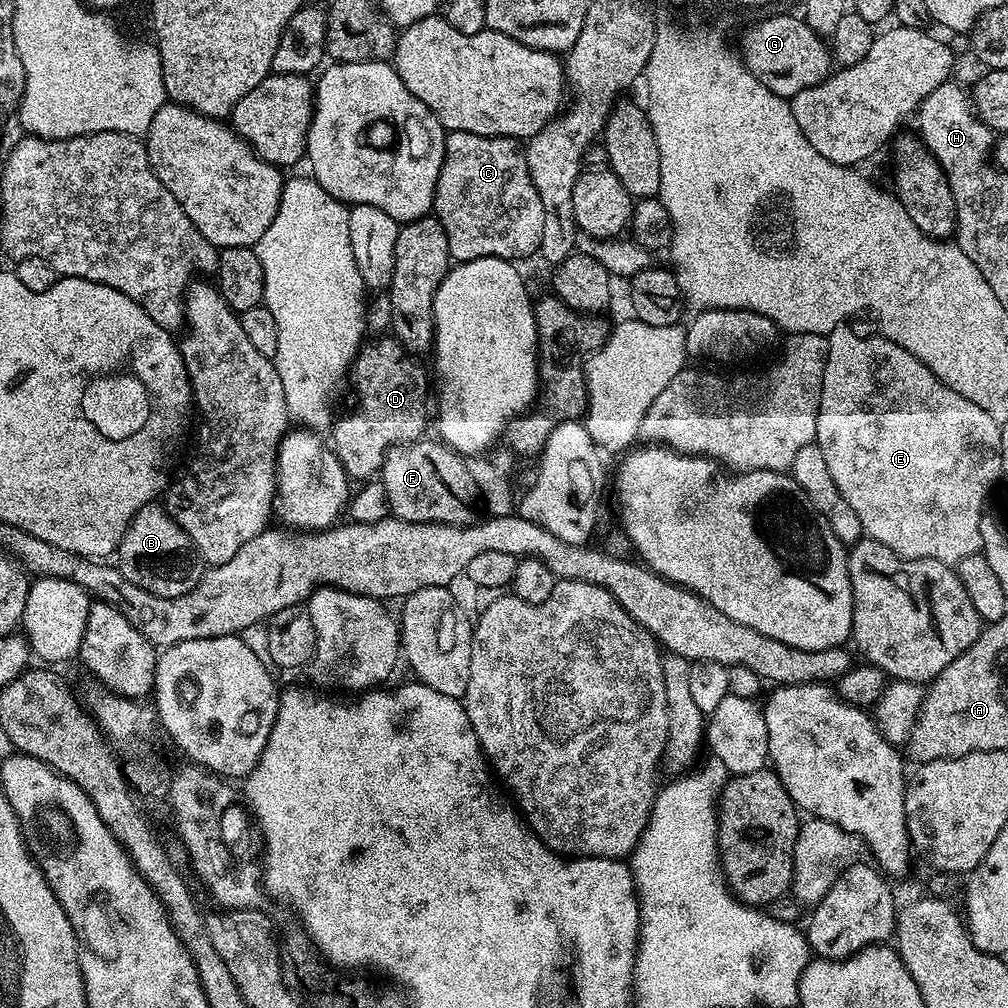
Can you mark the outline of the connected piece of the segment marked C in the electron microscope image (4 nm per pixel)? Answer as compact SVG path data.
M448 132L433 213L442 222L448 255L457 263L482 257L521 262L539 253L544 225L542 198L534 190L524 148L511 137Z

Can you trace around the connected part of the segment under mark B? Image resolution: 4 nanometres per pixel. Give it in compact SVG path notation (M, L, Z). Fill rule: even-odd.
M160 502L147 504L138 510L122 538L119 556L118 567L127 580L162 598L186 595L194 590L194 586L198 586L206 571L206 565L200 559L200 552L192 544L191 538Z

